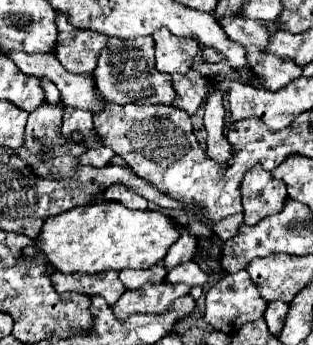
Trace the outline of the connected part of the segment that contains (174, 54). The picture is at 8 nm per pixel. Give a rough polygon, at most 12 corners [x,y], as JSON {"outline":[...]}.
{"outline":[[152,33],[156,69],[186,73],[198,53],[196,39]]}

